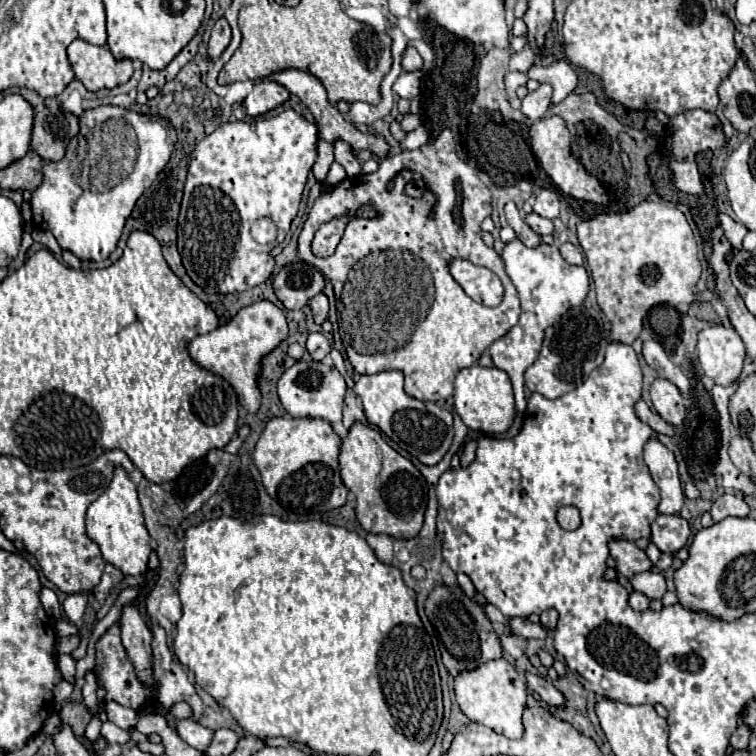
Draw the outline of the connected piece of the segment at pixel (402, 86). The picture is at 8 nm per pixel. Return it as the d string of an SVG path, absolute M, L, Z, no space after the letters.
M415 70L415 72L403 72L401 78L395 82L393 92L399 94L401 98L413 100L415 96L419 96L421 92L421 80L423 80L423 72Z

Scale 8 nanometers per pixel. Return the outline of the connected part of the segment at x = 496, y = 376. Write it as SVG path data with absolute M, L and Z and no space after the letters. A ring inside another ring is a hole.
M473 364L469 368L463 368L457 378L455 378L455 410L461 416L461 420L471 428L479 430L485 434L501 434L509 430L509 426L515 420L515 398L513 398L513 388L507 372L491 366L479 366Z

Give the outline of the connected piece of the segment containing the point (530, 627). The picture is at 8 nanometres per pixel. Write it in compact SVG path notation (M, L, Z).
M511 618L509 620L509 626L511 626L513 634L523 636L527 640L531 640L531 638L547 638L547 634L551 632L551 628L545 628L541 624L531 624L525 618Z

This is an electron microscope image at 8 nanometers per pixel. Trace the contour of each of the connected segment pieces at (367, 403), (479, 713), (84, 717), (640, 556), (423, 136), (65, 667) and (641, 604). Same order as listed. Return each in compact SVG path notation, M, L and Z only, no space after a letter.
M387 370L373 376L361 376L355 384L355 394L361 396L367 422L385 432L399 448L415 456L427 466L435 466L453 442L453 414L433 402L411 398L403 390L403 372Z
M505 658L485 662L475 670L461 670L459 676L455 676L455 700L469 720L479 722L507 738L521 738L521 712L527 702L527 680L525 674L519 674Z
M69 702L61 708L61 720L73 728L75 736L81 738L81 736L85 736L85 728L91 720L91 714L81 702Z
M615 538L609 542L611 558L617 562L617 572L625 578L633 578L633 574L647 572L653 568L647 554L635 546L635 542L625 538Z
M419 126L417 130L409 132L401 144L403 144L405 150L417 150L417 148L421 148L423 144L427 144L427 140L429 140L429 132L427 132L427 128Z
M67 654L59 656L59 670L63 674L63 678L70 682L75 682L75 660Z
M631 592L629 594L629 606L633 608L633 610L639 610L639 612L643 612L643 610L647 610L649 608L649 598L645 596L645 594L641 594L641 592Z

